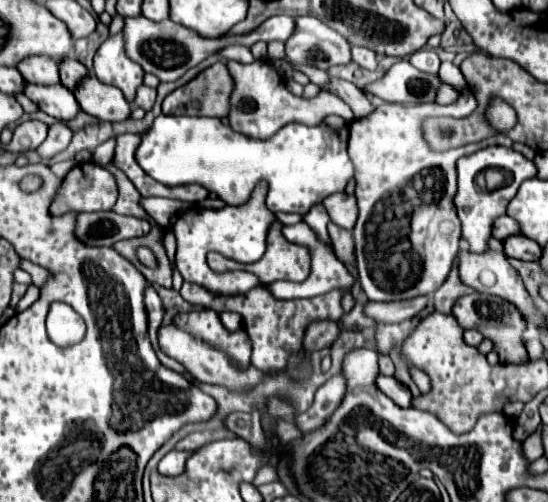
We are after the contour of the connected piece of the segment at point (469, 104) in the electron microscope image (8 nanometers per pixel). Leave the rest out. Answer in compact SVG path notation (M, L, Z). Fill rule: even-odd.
M470 88L460 90L458 102L452 106L440 104L382 104L372 114L354 120L350 124L348 136L348 154L356 168L356 200L358 200L358 222L354 226L354 242L356 242L356 262L360 272L360 284L368 300L372 302L390 302L390 300L406 300L416 298L422 294L436 292L442 282L448 278L456 252L460 248L460 220L456 216L456 208L452 198L456 194L456 162L458 158L472 154L486 146L506 146L512 148L512 140L504 134L480 140L476 144L466 144L460 148L452 148L446 152L436 152L430 148L422 134L422 124L430 116L452 116L452 118L466 118L476 110L478 102ZM408 182L422 182L422 190L418 200L412 204L410 218L406 220L406 200L400 204L400 194Z

